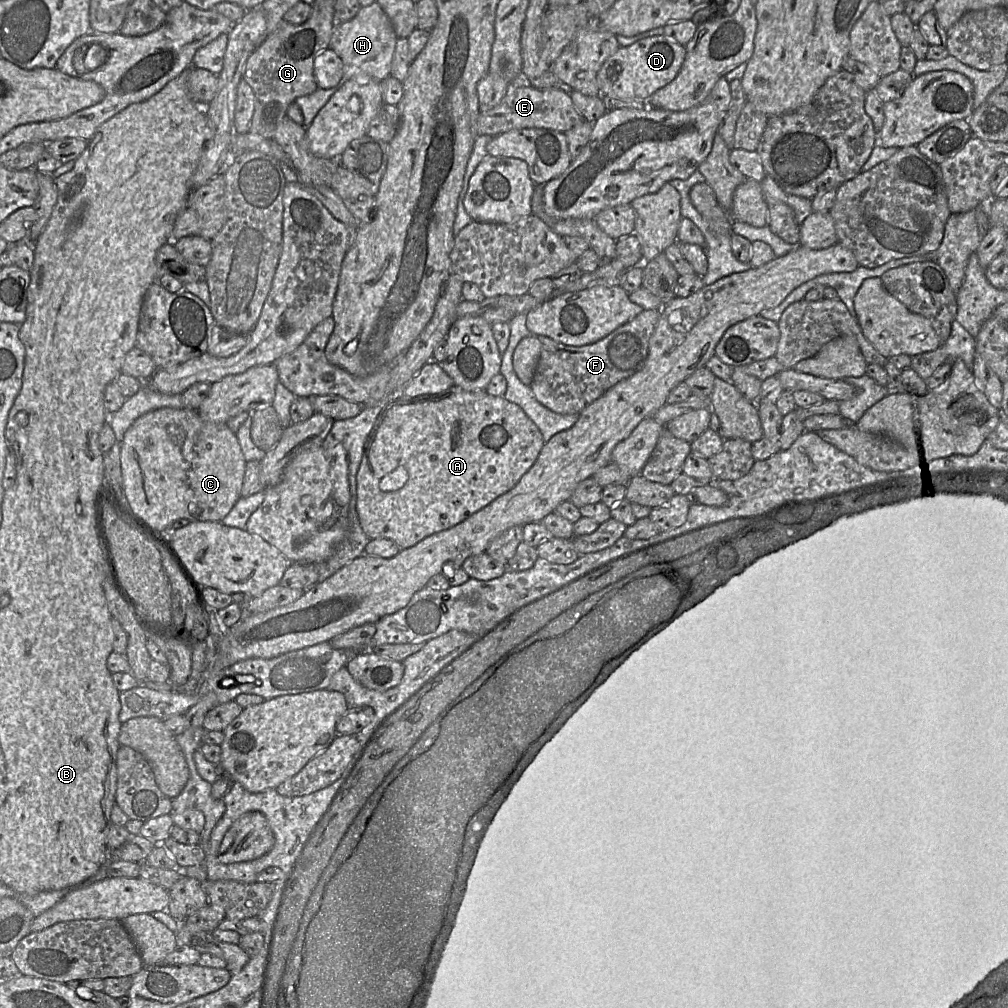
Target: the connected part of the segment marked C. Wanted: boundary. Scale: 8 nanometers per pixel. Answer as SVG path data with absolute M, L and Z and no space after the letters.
M161 408L148 412L134 421L134 423L126 431L121 444L121 472L124 496L126 504L130 509L149 525L168 532L169 526L176 520L186 518L190 521L214 521L222 522L225 516L231 511L237 500L241 497L241 489L243 486L246 459L241 450L237 434L233 433L227 423L214 423L201 417L197 410L183 408Z

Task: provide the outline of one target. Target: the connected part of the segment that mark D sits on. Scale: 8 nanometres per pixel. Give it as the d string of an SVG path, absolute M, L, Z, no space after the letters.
M664 35L643 38L632 45L620 47L603 63L597 74L600 93L622 100L647 103L658 89L677 76L685 56L685 46Z

